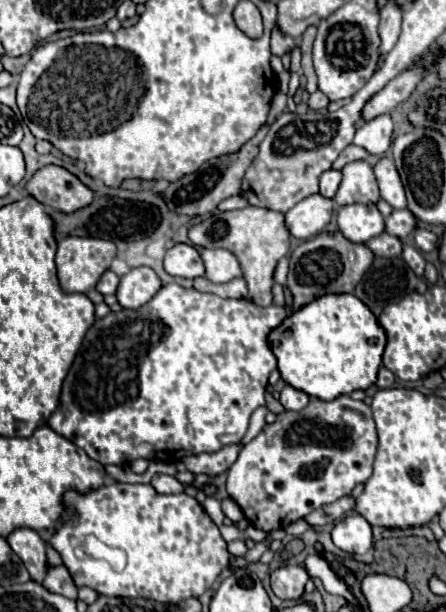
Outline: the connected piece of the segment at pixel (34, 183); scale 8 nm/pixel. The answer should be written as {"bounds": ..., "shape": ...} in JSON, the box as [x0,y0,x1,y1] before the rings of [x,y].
{"bounds":[26,166,94,212],"shape":[[[60,166],[40,168],[26,184],[26,192],[40,204],[60,212],[76,212],[88,206],[94,196],[74,174]]]}

